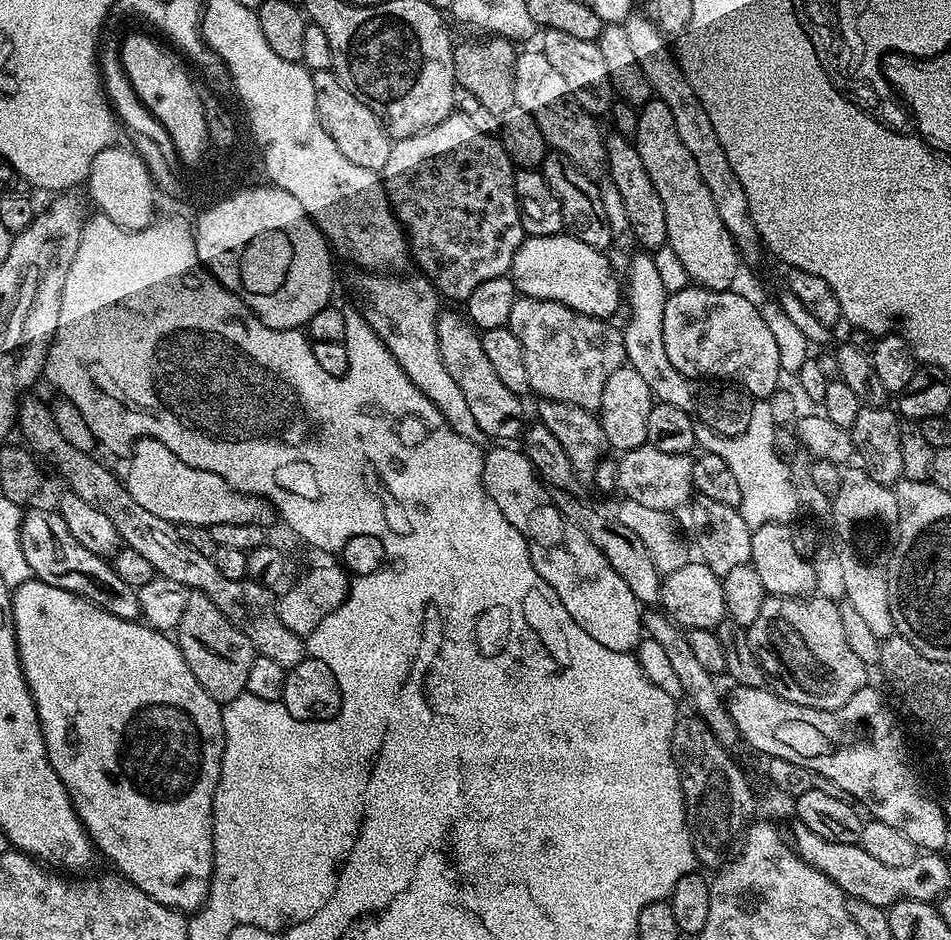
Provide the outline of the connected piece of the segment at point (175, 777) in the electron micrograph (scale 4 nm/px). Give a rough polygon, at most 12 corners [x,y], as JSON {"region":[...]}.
{"region":[[11,598],[84,831],[185,914],[212,885],[221,705],[171,635]]}

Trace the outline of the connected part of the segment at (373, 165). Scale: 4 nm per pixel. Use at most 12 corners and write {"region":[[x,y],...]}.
{"region":[[331,70],[313,72],[320,125],[354,166],[380,172],[393,141]]}

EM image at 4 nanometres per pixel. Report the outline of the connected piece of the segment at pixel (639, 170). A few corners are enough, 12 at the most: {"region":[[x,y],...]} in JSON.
{"region":[[604,141],[630,232],[641,249],[668,242],[666,210],[635,143]]}

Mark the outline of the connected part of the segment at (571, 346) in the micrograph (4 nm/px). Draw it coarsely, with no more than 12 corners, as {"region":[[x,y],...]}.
{"region":[[520,296],[506,325],[540,400],[600,407],[625,367],[612,322]]}

